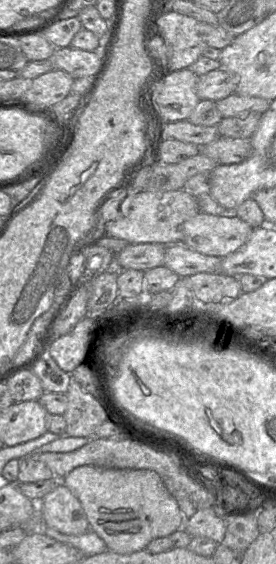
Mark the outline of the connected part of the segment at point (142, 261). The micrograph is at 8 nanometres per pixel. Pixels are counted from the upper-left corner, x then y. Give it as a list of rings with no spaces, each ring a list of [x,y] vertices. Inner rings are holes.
[[[155,243],[129,244],[115,257],[124,269],[146,271],[164,265],[165,248]]]

